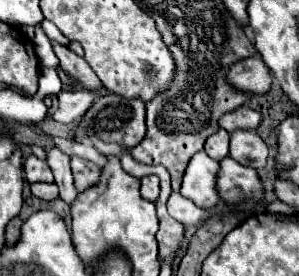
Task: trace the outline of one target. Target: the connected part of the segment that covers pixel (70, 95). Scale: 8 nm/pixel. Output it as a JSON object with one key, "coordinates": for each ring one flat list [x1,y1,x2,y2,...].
{"coordinates":[[63,89,63,91,59,91,57,99,59,99,59,107,57,107,53,119,59,121,59,123,71,123,73,121,71,111,83,111,83,115,85,115,85,111,95,101,95,93,87,91,87,89,85,91,67,91,67,89]]}

